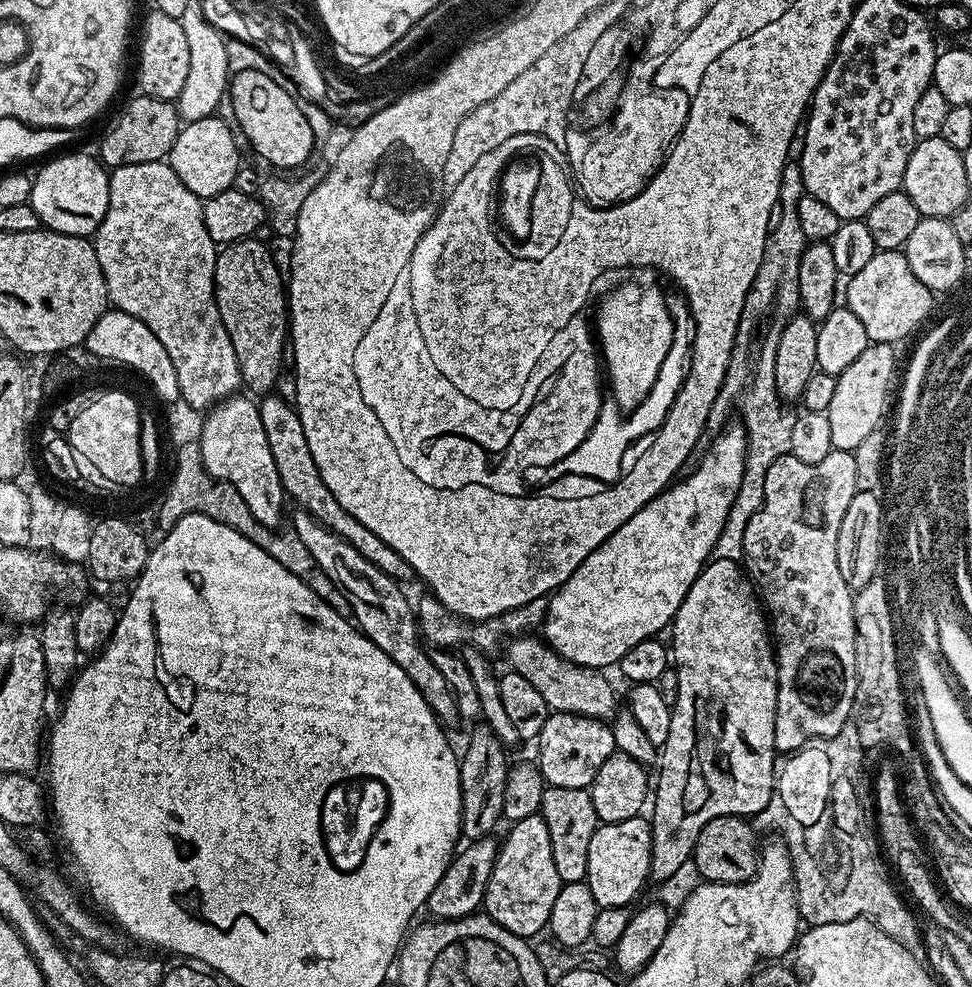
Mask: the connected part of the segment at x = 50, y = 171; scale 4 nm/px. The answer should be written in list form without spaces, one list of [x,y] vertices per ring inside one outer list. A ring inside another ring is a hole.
[[[72,152],[50,161],[40,173],[35,173],[30,203],[45,229],[88,238],[96,233],[102,218],[106,218],[110,198],[108,178],[109,173],[95,155]]]

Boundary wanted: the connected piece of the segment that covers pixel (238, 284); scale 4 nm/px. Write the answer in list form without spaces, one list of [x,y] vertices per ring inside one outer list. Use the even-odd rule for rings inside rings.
[[[260,238],[239,240],[221,247],[216,253],[216,269],[214,270],[214,290],[218,314],[222,314],[222,322],[226,326],[226,334],[230,334],[230,342],[234,342],[234,354],[238,358],[240,378],[243,387],[252,394],[268,394],[273,391],[276,379],[280,376],[280,367],[286,364],[286,341],[290,336],[290,313],[286,295],[286,280],[280,276],[280,268],[272,257],[272,252],[260,241]]]

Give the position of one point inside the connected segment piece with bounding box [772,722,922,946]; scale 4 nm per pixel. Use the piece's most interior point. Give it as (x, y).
(855, 886)

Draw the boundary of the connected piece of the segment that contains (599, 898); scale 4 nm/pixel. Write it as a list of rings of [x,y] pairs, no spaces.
[[[643,815],[613,824],[601,823],[594,838],[590,838],[588,879],[586,881],[594,902],[600,908],[623,908],[631,905],[640,887],[649,883],[652,857],[652,825]]]

